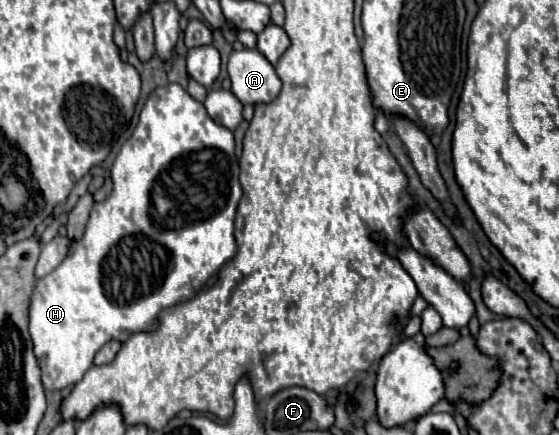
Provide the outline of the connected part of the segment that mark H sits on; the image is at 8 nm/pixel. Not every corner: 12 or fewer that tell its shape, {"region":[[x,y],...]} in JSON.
{"region":[[147,96],[29,308],[45,390],[237,252],[233,132]]}

